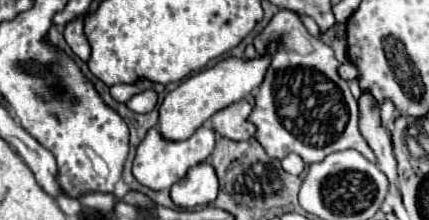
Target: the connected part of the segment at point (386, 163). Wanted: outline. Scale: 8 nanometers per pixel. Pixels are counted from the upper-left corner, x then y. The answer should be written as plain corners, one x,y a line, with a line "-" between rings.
362,90
358,108
360,108
360,116
358,116
360,134
364,136
368,146
374,150
380,170
392,182
392,190
398,192
398,188
396,188
396,158
392,154
390,132
382,126
382,120
380,120
380,106
372,98
372,94
368,94
368,90

